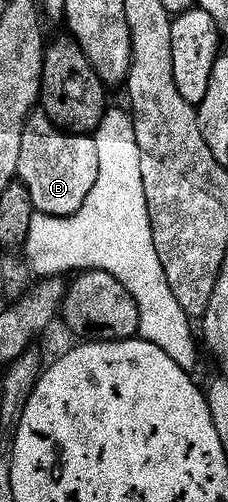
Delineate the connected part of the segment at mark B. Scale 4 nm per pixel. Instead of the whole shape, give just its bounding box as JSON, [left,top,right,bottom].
[16,109,98,215]

